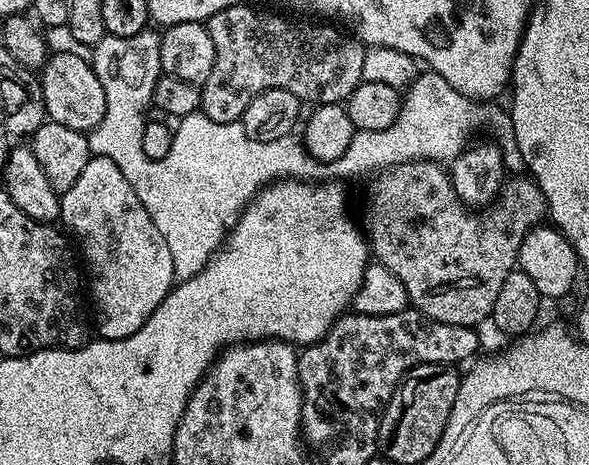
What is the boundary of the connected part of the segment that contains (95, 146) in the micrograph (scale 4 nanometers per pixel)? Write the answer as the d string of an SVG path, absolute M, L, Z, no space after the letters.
M149 27L138 31L138 35L129 37L105 35L91 50L90 64L102 83L102 91L106 91L106 115L102 115L102 123L98 123L98 127L94 127L91 133L87 134L92 157L112 161L116 164L116 169L122 171L126 183L130 183L132 193L138 195L140 208L146 211L150 219L154 219L156 233L162 235L164 249L170 251L170 259L174 259L174 271L180 281L198 275L198 271L206 267L208 260L216 256L217 249L224 244L224 238L228 236L232 226L252 202L253 197L273 181L311 177L316 179L360 177L363 173L372 175L379 170L389 169L391 165L412 161L412 149L408 149L408 145L349 145L337 161L331 164L317 163L304 147L295 149L296 143L298 145L295 136L289 135L269 141L250 139L243 125L234 121L214 123L214 119L199 111L191 113L189 117L179 118L177 125L180 126L175 126L170 152L166 155L166 159L155 161L146 155L146 151L142 151L142 131L146 120L144 108L149 108L154 87L158 78L164 73L161 67L160 33L155 28Z

